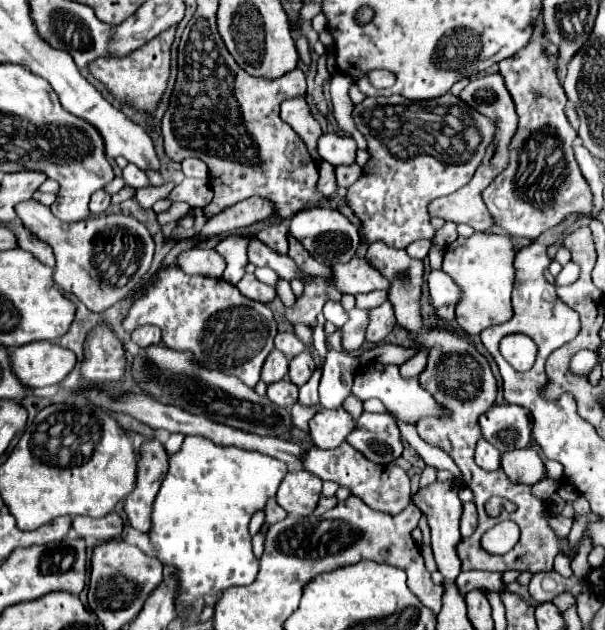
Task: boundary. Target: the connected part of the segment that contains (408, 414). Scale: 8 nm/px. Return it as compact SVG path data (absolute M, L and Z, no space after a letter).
M378 363L378 365L372 365L372 367L362 367L354 379L354 387L352 387L352 393L360 399L360 401L366 401L370 397L376 397L384 403L384 407L388 409L388 413L398 419L398 421L404 421L404 423L410 423L410 425L416 425L422 417L428 417L428 415L434 415L434 417L450 417L450 411L446 407L442 407L426 389L420 387L420 381L418 381L418 375L416 377L402 377L400 375L400 369L398 365L384 365L384 363Z

